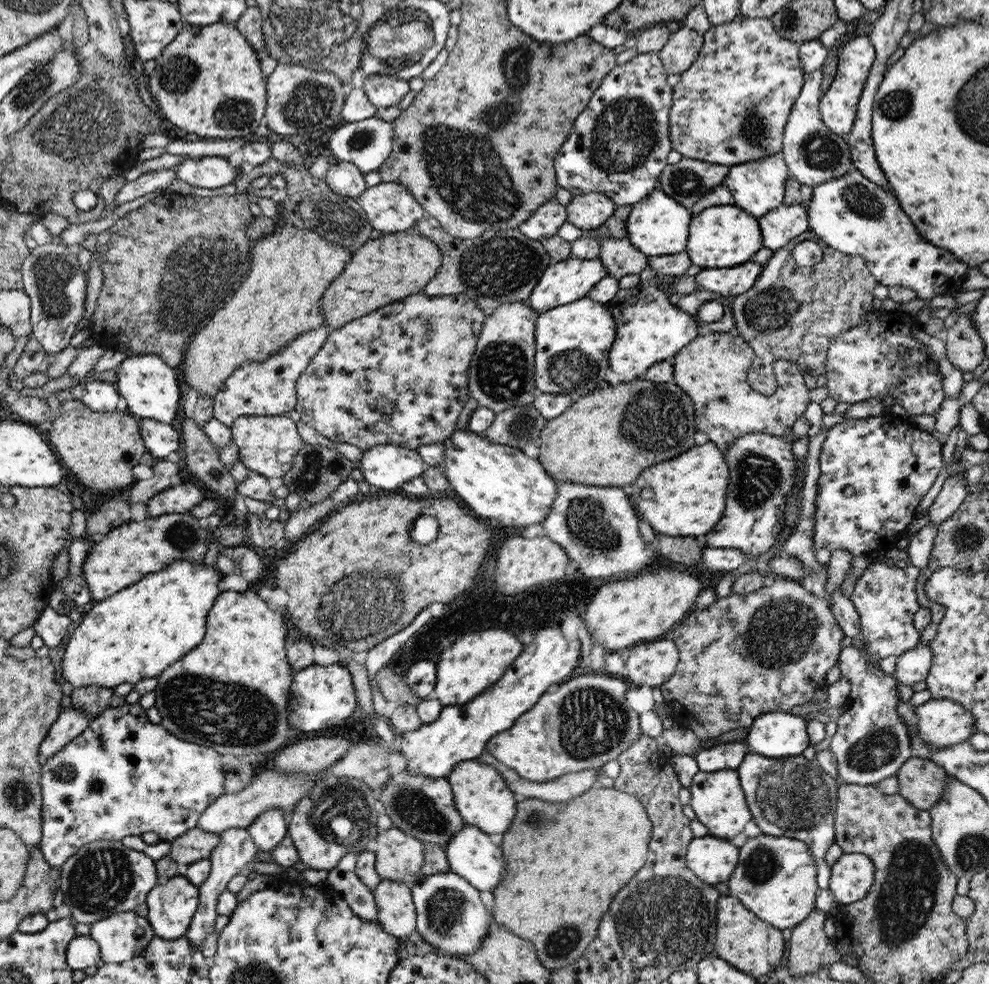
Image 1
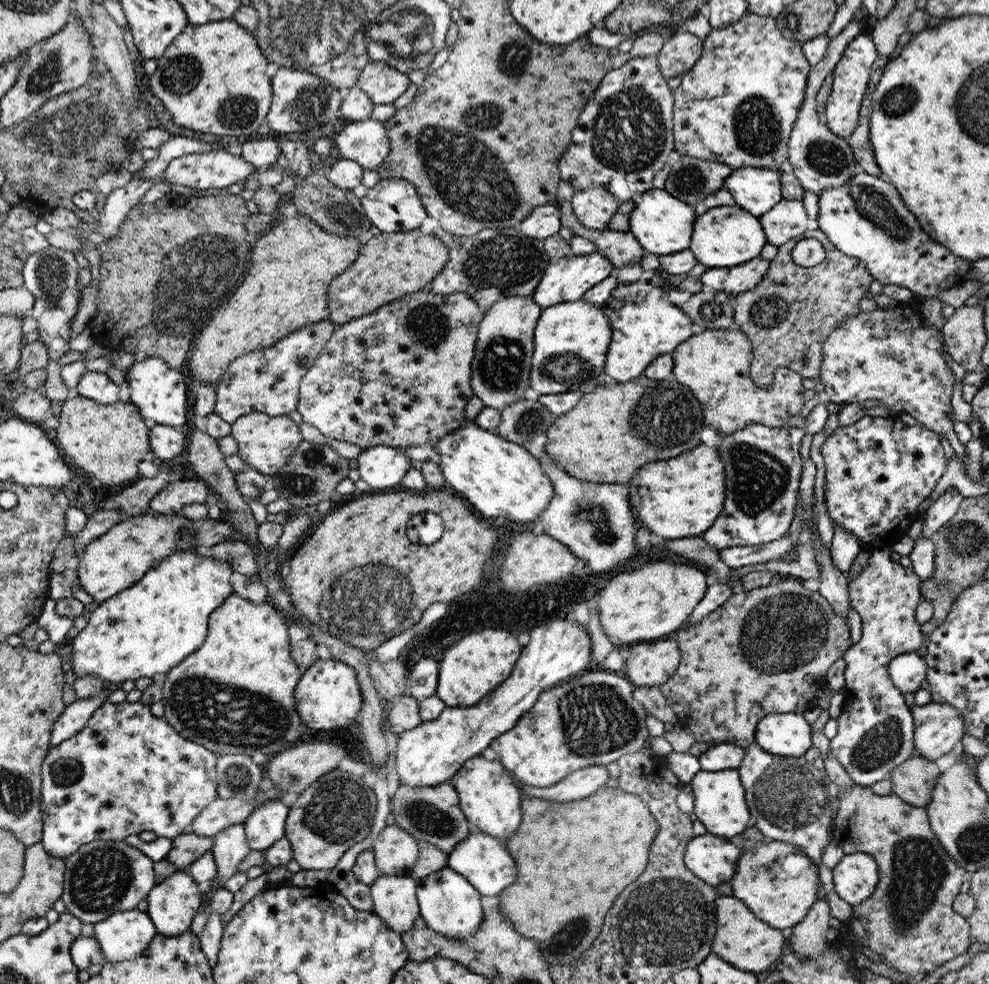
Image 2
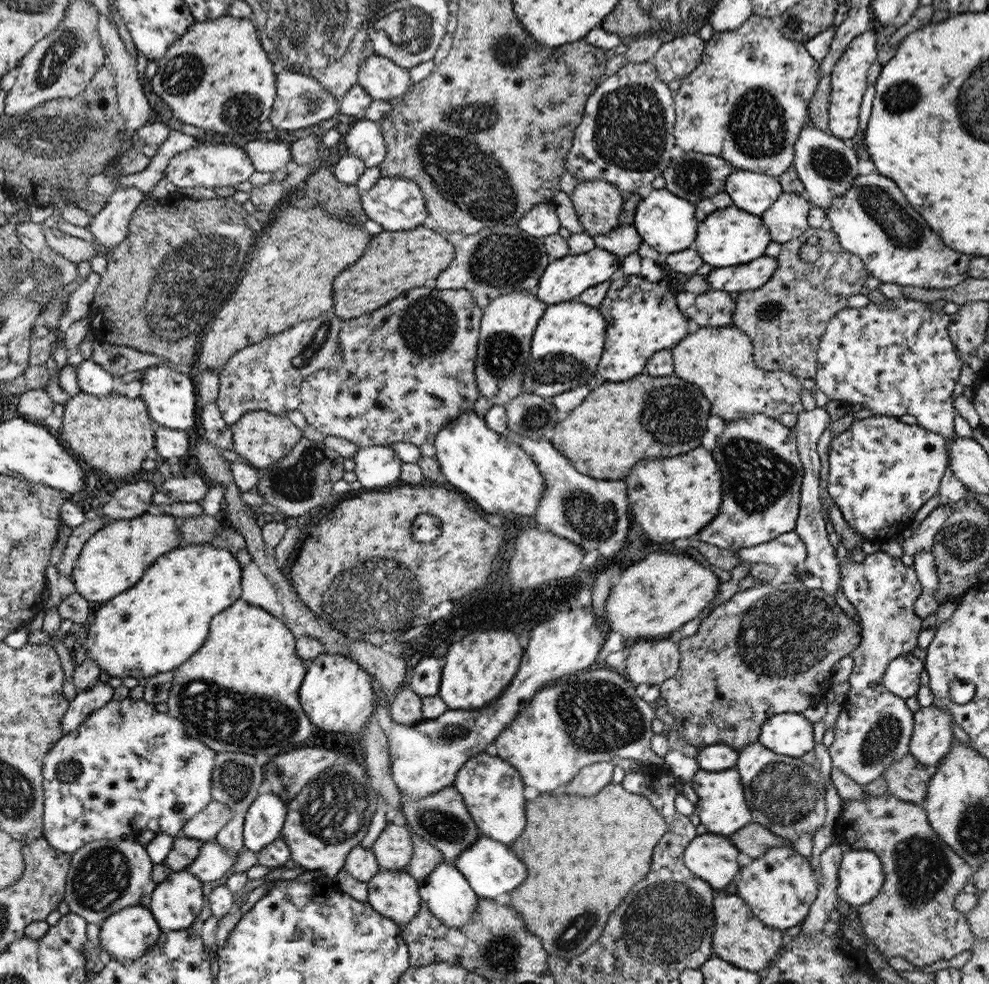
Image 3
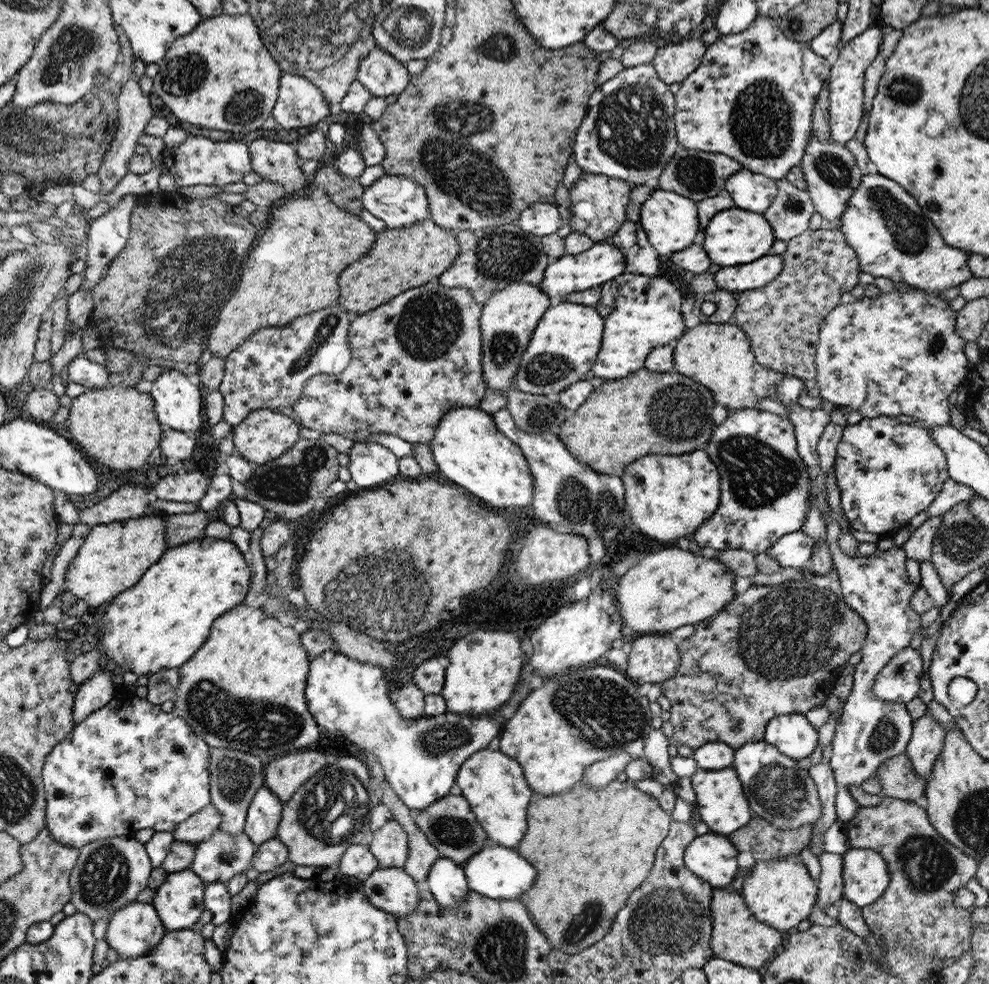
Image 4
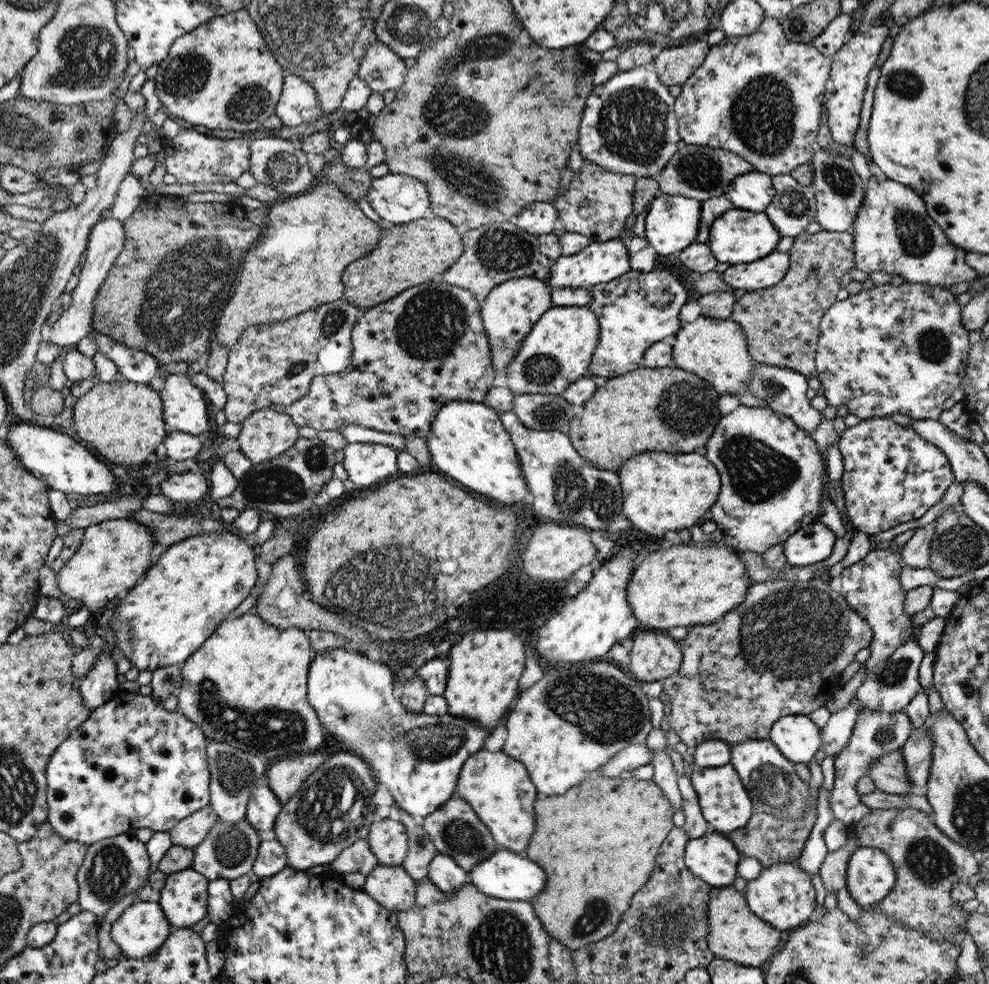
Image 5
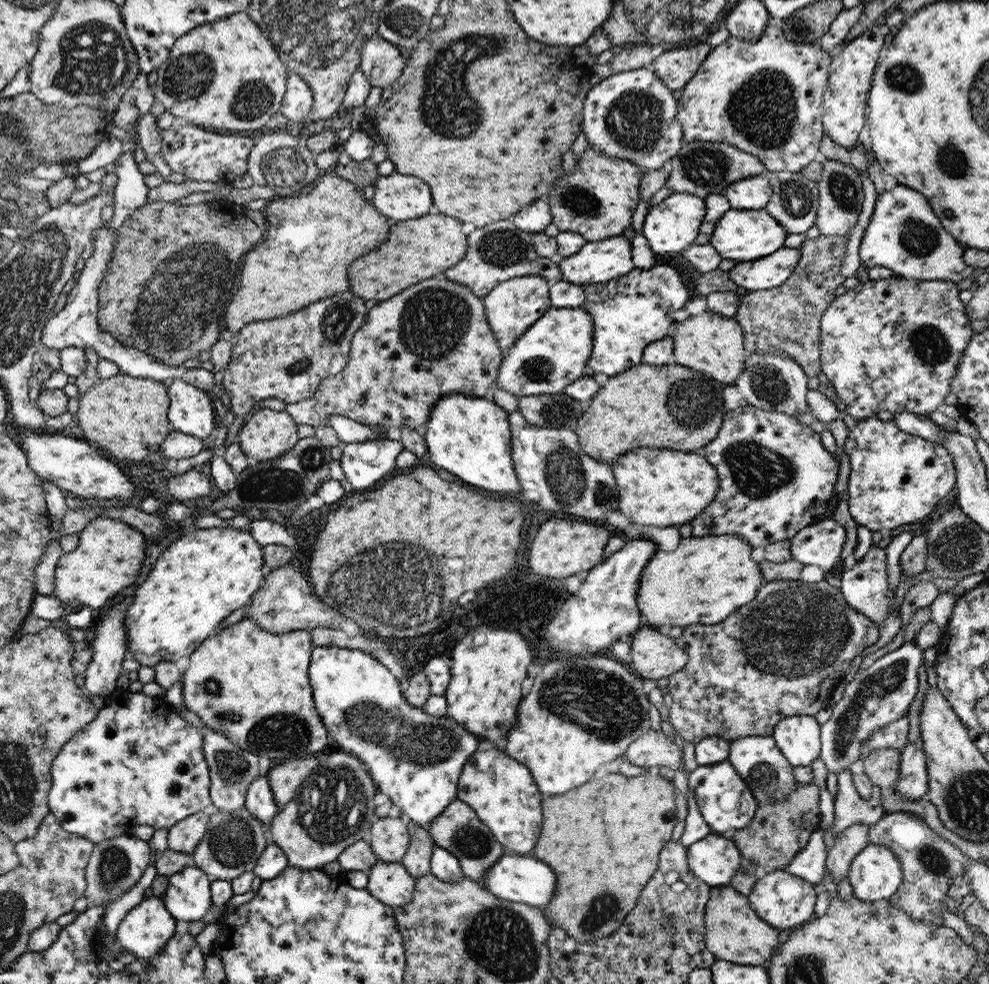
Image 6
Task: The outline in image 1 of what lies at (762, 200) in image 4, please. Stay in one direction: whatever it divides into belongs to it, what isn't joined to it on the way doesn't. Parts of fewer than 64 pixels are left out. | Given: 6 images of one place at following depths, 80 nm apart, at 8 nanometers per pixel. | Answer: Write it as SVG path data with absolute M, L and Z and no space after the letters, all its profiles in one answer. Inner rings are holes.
M776 153L758 161L748 161L730 168L724 184L730 189L734 202L757 219L783 203L788 165L783 153Z

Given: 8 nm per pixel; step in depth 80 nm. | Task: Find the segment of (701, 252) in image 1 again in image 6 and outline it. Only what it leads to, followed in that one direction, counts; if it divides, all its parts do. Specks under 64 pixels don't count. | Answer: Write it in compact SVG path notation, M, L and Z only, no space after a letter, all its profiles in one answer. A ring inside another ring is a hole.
M765 208L758 210L727 210L714 226L709 243L724 260L748 262L757 258L767 257L775 250L783 247L788 233L784 227L772 218Z

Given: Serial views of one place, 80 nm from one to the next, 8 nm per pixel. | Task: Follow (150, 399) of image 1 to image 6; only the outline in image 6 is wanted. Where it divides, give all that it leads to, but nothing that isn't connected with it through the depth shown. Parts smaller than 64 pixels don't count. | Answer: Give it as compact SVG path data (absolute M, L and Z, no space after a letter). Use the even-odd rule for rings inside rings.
M182 379L170 380L167 391L171 397L170 422L174 431L205 439L214 432L216 418L206 392Z

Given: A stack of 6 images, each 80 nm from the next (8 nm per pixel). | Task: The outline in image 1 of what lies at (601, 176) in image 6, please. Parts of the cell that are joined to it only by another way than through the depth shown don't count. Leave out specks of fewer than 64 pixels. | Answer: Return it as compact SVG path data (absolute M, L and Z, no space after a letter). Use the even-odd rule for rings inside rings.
M604 193L574 196L567 206L567 222L586 232L602 226L614 214L617 204Z

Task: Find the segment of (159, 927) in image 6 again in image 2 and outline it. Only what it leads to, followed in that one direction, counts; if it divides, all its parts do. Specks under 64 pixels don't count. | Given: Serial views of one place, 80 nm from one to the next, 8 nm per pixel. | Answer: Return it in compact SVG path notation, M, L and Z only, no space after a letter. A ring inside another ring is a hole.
M135 910L121 911L94 925L94 938L98 941L104 961L122 962L142 957L148 945L158 934L158 928L151 918L146 916L148 912Z

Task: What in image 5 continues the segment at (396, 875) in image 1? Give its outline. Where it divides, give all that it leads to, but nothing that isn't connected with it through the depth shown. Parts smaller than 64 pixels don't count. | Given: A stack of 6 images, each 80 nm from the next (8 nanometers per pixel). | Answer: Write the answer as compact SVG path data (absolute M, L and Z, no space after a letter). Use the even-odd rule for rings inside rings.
M389 818L383 819L380 823L372 824L367 842L371 850L377 855L379 864L384 866L402 865L410 852L410 836L406 836L407 828L403 823Z

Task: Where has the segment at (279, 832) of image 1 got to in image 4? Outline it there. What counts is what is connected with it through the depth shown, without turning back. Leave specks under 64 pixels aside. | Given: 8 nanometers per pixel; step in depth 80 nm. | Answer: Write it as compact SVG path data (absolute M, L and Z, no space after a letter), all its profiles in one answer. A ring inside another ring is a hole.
M266 786L260 787L247 811L244 833L256 848L278 837L282 802Z

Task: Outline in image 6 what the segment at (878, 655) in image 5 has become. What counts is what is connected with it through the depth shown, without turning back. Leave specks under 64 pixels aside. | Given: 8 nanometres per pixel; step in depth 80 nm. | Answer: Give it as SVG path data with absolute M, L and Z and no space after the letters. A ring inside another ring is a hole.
M872 545L869 551L852 569L845 569L840 577L839 590L846 602L869 618L876 625L889 616L891 606L894 606L895 592L888 587L888 568L886 551L878 545Z

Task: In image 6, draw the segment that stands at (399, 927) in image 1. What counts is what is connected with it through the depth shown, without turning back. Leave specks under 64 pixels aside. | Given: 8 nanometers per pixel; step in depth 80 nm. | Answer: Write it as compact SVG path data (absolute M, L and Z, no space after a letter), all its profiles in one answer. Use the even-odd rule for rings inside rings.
M378 861L367 872L366 890L392 909L408 905L416 893L415 877L400 862Z

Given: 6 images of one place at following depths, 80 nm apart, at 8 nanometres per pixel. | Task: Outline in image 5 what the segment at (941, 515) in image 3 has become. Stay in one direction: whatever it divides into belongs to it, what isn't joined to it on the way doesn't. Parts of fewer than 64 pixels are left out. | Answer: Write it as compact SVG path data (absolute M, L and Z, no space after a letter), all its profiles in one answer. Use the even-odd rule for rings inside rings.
M931 522L922 528L919 528L915 534L907 541L901 550L902 562L904 568L929 568L931 540L936 530L936 523Z

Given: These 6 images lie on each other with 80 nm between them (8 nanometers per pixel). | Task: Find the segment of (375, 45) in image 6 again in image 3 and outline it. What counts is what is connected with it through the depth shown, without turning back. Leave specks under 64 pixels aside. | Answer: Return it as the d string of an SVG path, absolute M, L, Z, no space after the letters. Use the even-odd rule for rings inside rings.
M372 55L360 69L362 87L373 100L389 101L391 98L403 96L413 82L408 69L398 66L393 60L385 56Z

